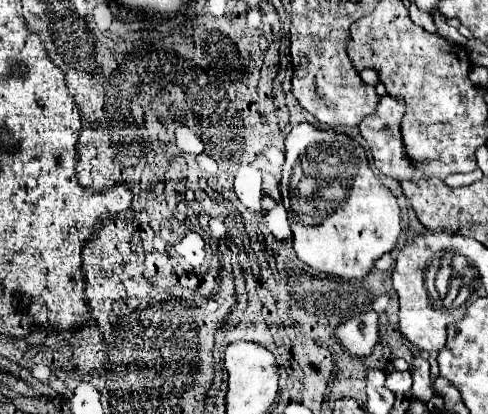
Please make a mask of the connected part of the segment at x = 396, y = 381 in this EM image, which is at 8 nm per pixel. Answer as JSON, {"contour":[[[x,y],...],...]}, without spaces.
{"contour":[[[392,371],[386,379],[386,387],[394,393],[408,393],[412,389],[410,371]]]}

